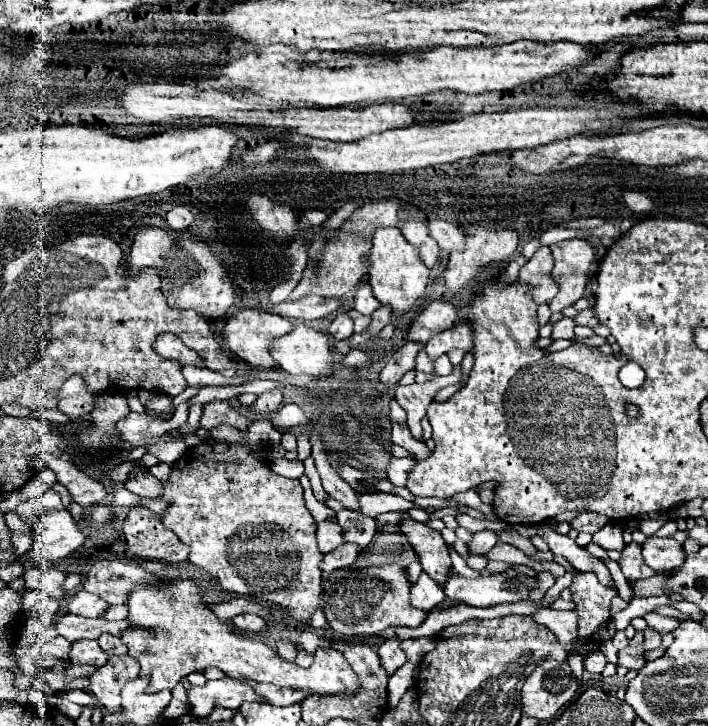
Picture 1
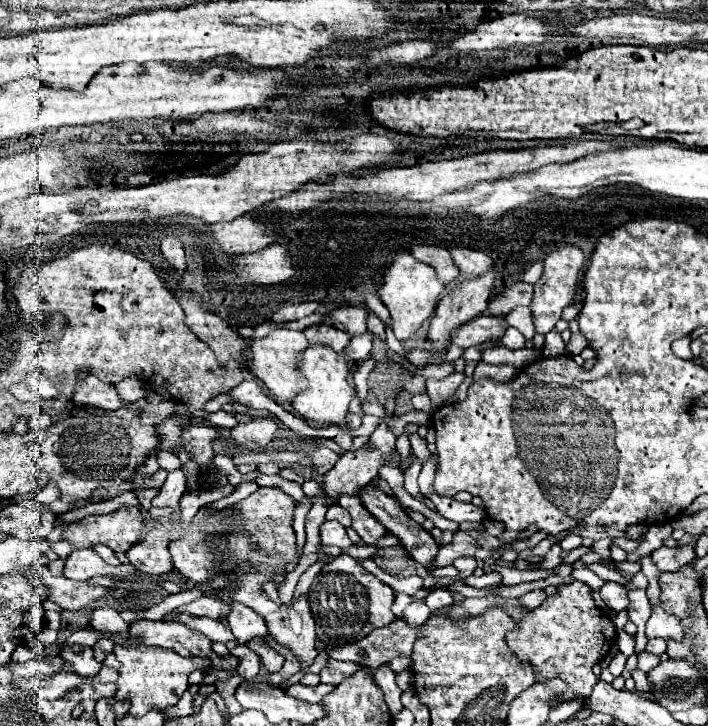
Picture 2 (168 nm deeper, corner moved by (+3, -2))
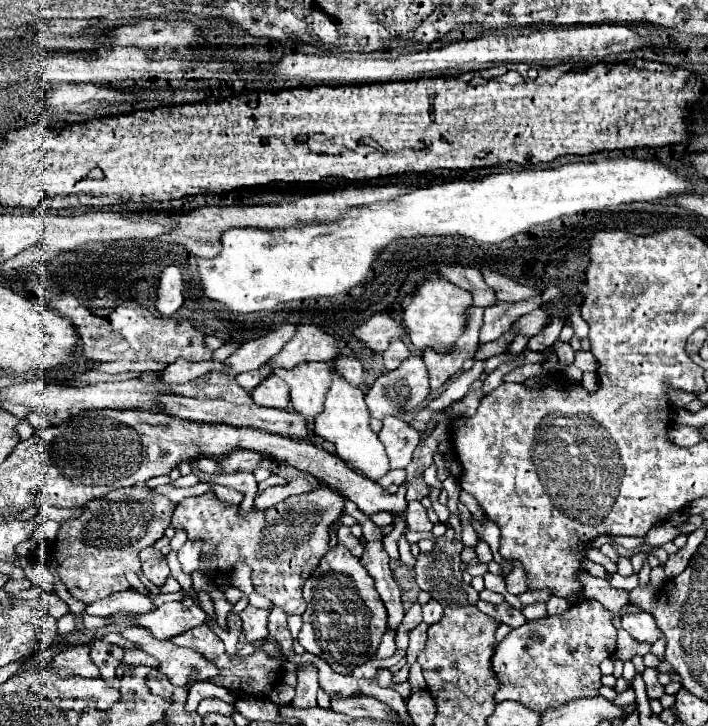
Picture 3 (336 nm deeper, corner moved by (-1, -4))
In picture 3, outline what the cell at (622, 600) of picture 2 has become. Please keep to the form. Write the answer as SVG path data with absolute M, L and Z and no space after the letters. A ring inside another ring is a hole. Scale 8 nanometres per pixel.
M627 613L621 617L621 625L625 631L629 631L629 635L635 641L657 641L659 639L659 629L655 625L655 619L651 613Z

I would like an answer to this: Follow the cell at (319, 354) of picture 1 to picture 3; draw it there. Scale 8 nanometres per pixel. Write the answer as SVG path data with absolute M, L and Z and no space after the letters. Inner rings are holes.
M335 369L331 371L331 387L325 395L325 407L319 415L315 415L315 435L335 443L337 455L351 463L353 469L361 469L363 475L371 481L377 481L389 471L389 459L385 453L383 443L379 441L377 433L369 429L369 409L365 405L365 395L359 387L347 383Z

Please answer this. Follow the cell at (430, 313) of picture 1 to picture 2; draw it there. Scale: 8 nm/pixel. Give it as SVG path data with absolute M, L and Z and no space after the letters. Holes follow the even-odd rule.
M475 317L473 321L465 323L463 327L459 327L453 333L453 343L461 345L461 347L473 347L473 345L481 345L485 341L491 339L501 339L505 335L505 317Z

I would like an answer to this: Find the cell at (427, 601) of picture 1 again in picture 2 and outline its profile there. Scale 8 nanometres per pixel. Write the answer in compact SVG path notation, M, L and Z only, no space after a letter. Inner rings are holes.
M413 601L403 613L403 621L409 627L419 627L429 619L429 615L431 615L431 611L425 607L425 601Z

